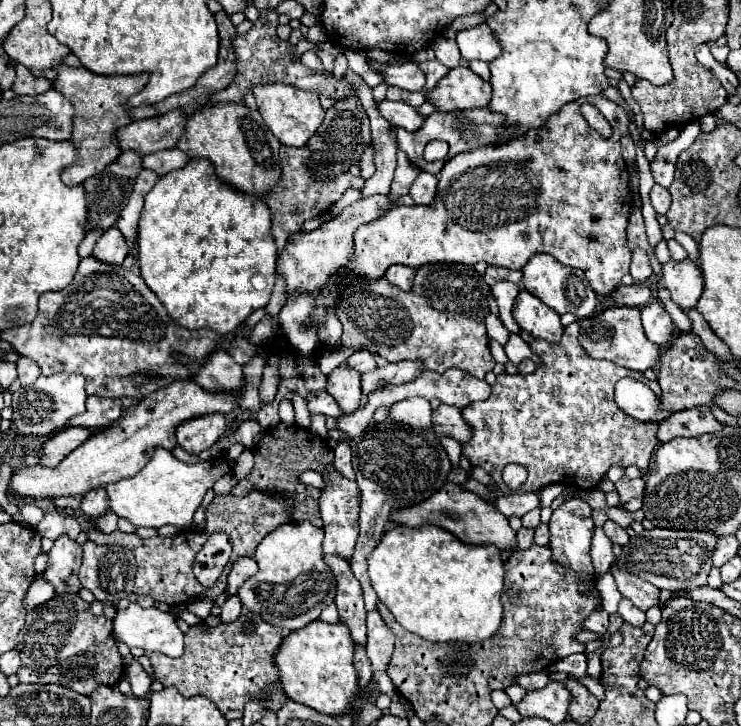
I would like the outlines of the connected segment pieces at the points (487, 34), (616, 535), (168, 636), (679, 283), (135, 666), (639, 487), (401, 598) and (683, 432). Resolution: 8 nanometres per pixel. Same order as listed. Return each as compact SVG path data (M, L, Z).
M478 24L470 30L462 30L456 36L460 54L464 60L484 60L492 62L502 54L502 44L498 44L498 38L494 32L490 32L488 24Z
M606 520L606 524L604 524L602 528L604 528L606 536L608 536L612 542L616 542L616 544L620 544L620 546L624 546L624 544L628 542L628 532L626 532L622 526L618 526L616 522Z
M130 604L126 610L114 616L114 636L126 642L130 648L142 648L150 652L162 652L170 658L178 658L184 652L184 632L176 624L176 616L170 612L160 612L158 608L142 608L140 604Z
M688 258L684 262L670 260L662 264L662 276L658 278L658 282L666 286L672 302L682 310L694 308L704 288L700 268Z
M132 658L130 666L126 668L126 678L128 678L130 684L132 684L132 694L134 694L134 696L146 696L146 694L148 694L152 680L150 680L148 674L144 672L144 668L140 666L138 658Z
M620 478L616 482L616 492L620 494L620 500L624 502L624 510L636 512L642 508L642 496L644 496L644 480L642 478L636 478L636 480Z
M394 526L386 532L368 558L368 576L380 602L394 614L396 622L412 634L430 642L482 642L494 636L504 618L504 562L496 546L462 544L450 532L436 526Z
M690 408L690 412L674 412L674 416L660 422L658 440L668 442L676 436L702 436L702 434L714 434L722 430L724 424L720 424L710 408Z

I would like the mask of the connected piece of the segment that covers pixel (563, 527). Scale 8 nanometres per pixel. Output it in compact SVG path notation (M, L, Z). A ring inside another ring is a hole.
M580 498L566 500L566 504L558 506L548 522L550 526L550 550L552 550L552 560L570 566L576 572L588 572L590 578L594 580L594 568L590 562L590 540L594 534L594 522L592 522L592 508L582 502Z

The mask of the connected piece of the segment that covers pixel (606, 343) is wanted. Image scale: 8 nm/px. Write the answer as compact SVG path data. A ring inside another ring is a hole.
M616 306L608 308L600 314L594 314L586 320L580 320L580 344L592 358L604 358L614 362L616 366L624 366L628 370L646 372L654 368L660 360L660 346L652 344L642 332L640 310L632 306Z

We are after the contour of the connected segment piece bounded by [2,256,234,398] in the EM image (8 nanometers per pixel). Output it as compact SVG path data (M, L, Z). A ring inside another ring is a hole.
M88 256L80 262L72 284L68 284L64 290L44 292L40 296L40 310L32 324L10 328L2 334L2 338L10 342L20 356L26 356L38 362L42 374L56 374L56 372L82 374L86 378L86 392L90 396L100 396L100 398L144 396L148 392L158 390L158 386L170 384L170 380L188 378L190 376L188 370L180 362L174 362L176 354L186 354L190 358L202 358L210 354L210 350L214 350L220 340L232 338L232 336L234 334L218 336L212 330L200 330L200 332L188 332L188 336L184 338L184 328L178 328L172 322L162 302L146 286L146 282L142 280L138 272L94 260L94 256ZM140 372L148 372L156 376L156 380L152 384L146 384L146 388L138 388L138 386L134 388L132 376Z

